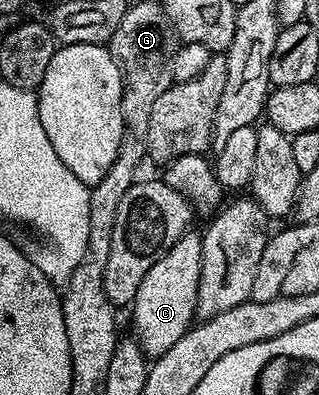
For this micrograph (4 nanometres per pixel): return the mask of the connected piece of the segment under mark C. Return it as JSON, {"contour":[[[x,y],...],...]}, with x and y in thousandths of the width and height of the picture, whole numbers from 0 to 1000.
{"contour":[[[586,585],[574,600],[552,605],[552,615],[539,615],[524,641],[476,666],[476,676],[464,676],[464,696],[439,706],[439,727],[414,765],[414,851],[461,906],[514,899],[514,889],[542,878],[552,858],[574,853],[599,823],[611,820],[630,653],[630,597],[618,587],[608,592],[608,585]]]}

